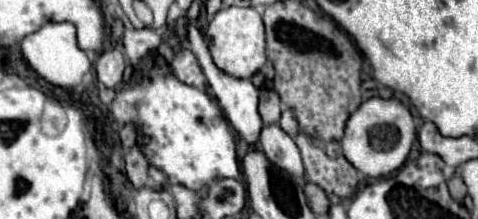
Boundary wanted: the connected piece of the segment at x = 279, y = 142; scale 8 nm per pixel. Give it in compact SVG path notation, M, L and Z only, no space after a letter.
M270 124L262 128L260 148L266 154L266 158L272 164L278 164L278 168L282 168L284 172L290 172L292 176L298 176L298 178L306 176L298 146L278 124Z

